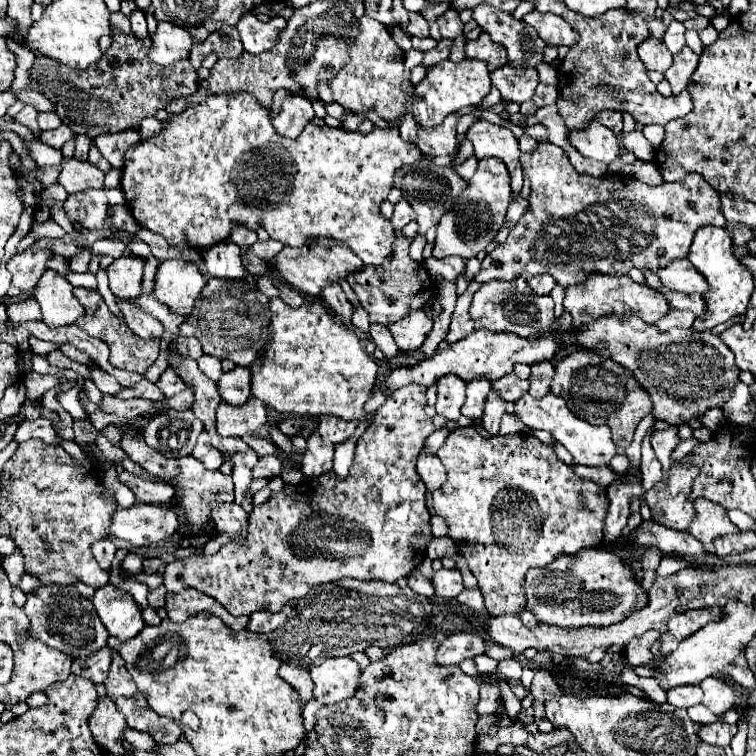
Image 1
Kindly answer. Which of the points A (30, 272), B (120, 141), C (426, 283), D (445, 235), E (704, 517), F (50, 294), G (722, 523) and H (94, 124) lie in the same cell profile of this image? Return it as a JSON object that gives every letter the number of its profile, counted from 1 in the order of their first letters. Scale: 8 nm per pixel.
{"A":1,"B":2,"C":3,"D":4,"E":5,"F":6,"G":5,"H":7}

